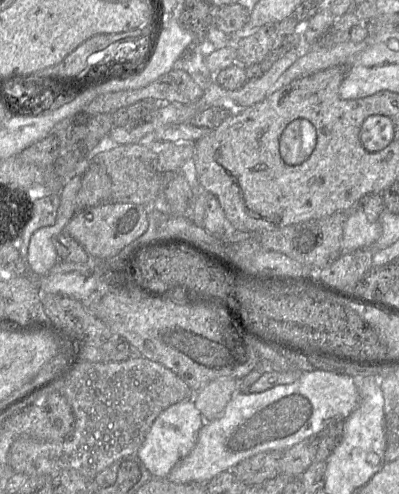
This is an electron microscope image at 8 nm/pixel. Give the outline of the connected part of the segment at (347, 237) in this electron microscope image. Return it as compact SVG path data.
M348 211L342 237L342 253L367 248L381 236L382 228L378 221L370 221L362 211Z

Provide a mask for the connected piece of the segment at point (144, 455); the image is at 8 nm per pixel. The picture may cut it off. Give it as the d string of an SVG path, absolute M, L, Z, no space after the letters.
M193 401L173 404L155 419L137 451L137 456L153 478L167 478L171 470L194 448L204 425L205 420Z

